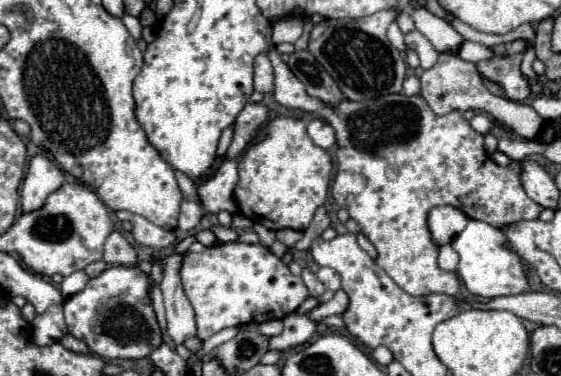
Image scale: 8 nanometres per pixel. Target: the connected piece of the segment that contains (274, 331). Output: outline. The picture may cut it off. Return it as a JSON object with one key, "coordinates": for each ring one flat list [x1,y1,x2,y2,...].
{"coordinates":[[275,319,275,321,267,321,267,323,261,323,261,325,259,325,259,331,261,331,263,335,267,335,267,337,279,335,281,329,283,329,283,323,281,323,279,319]]}

